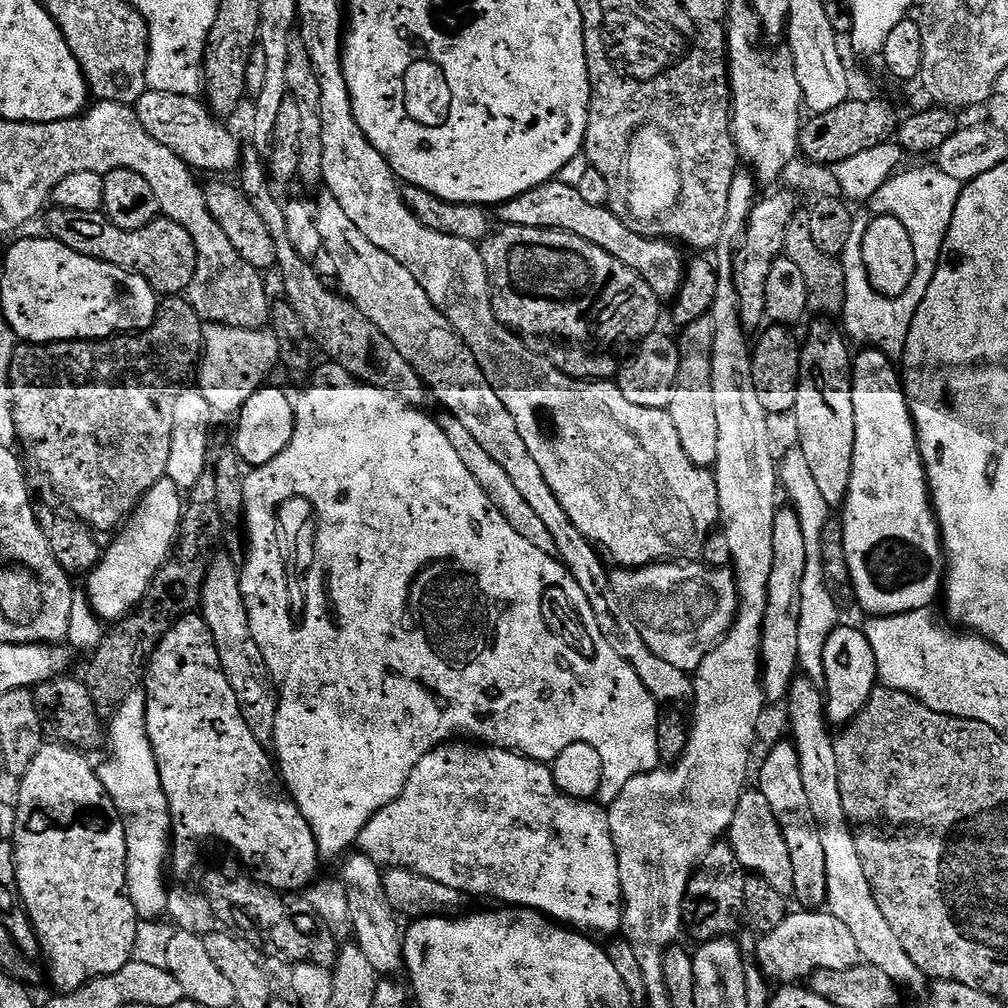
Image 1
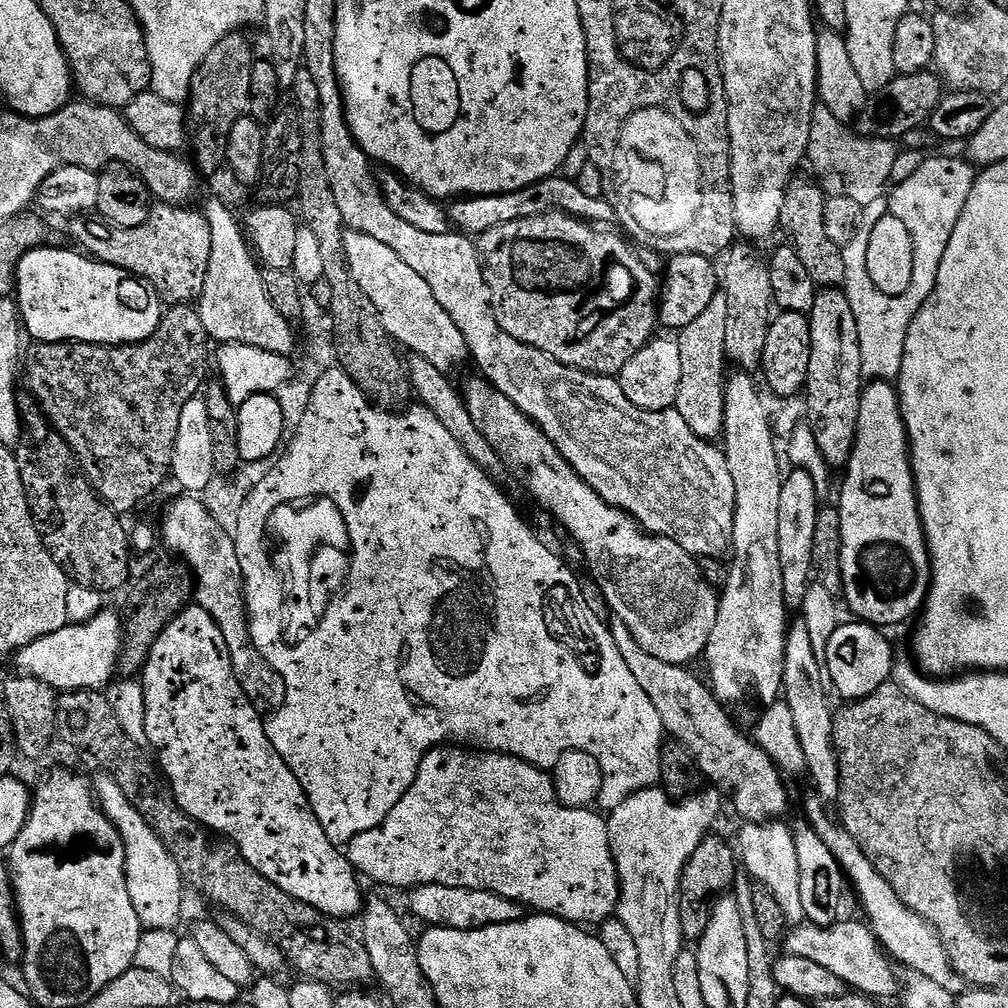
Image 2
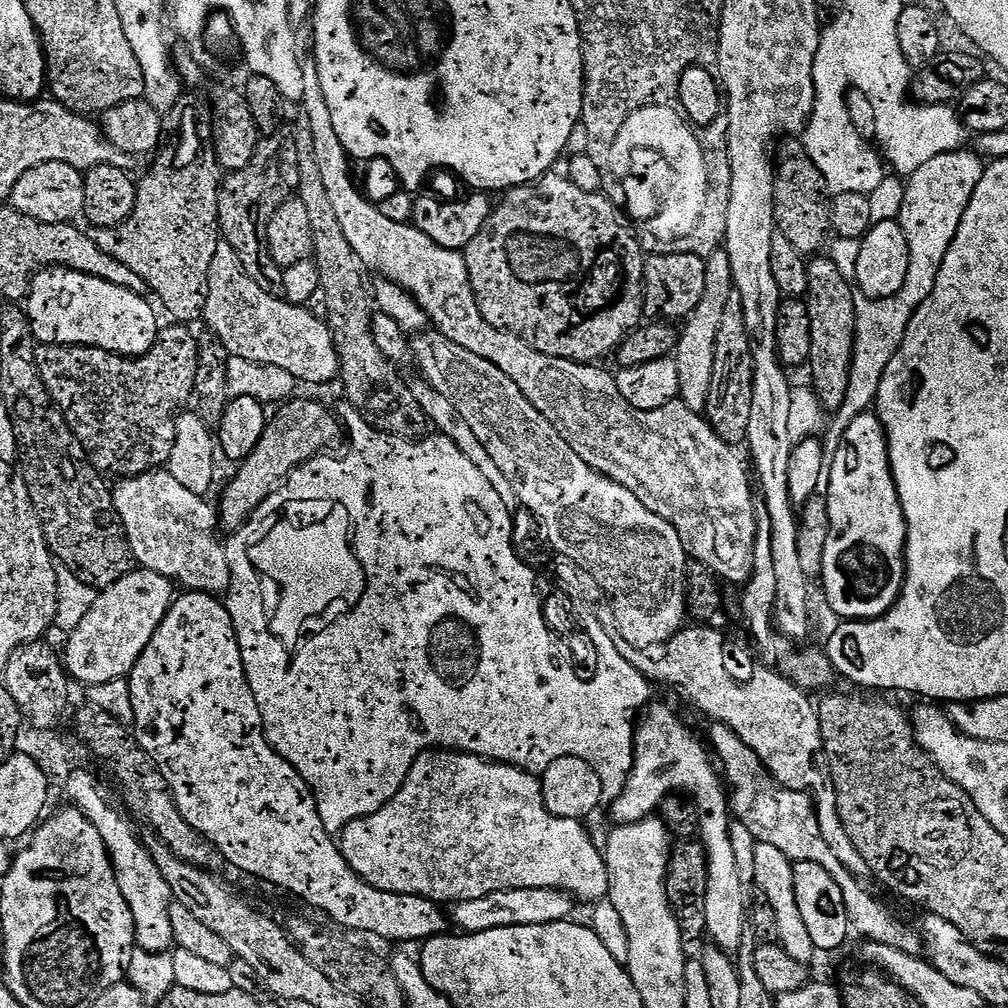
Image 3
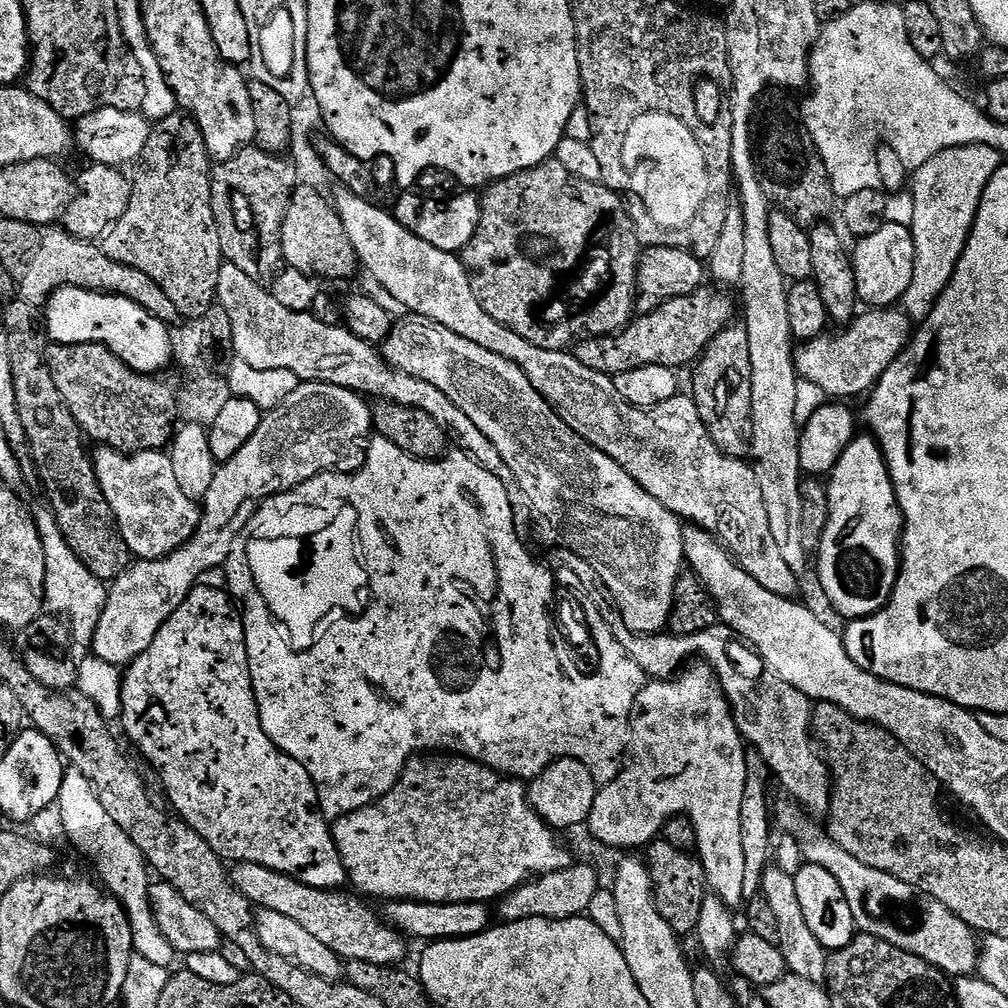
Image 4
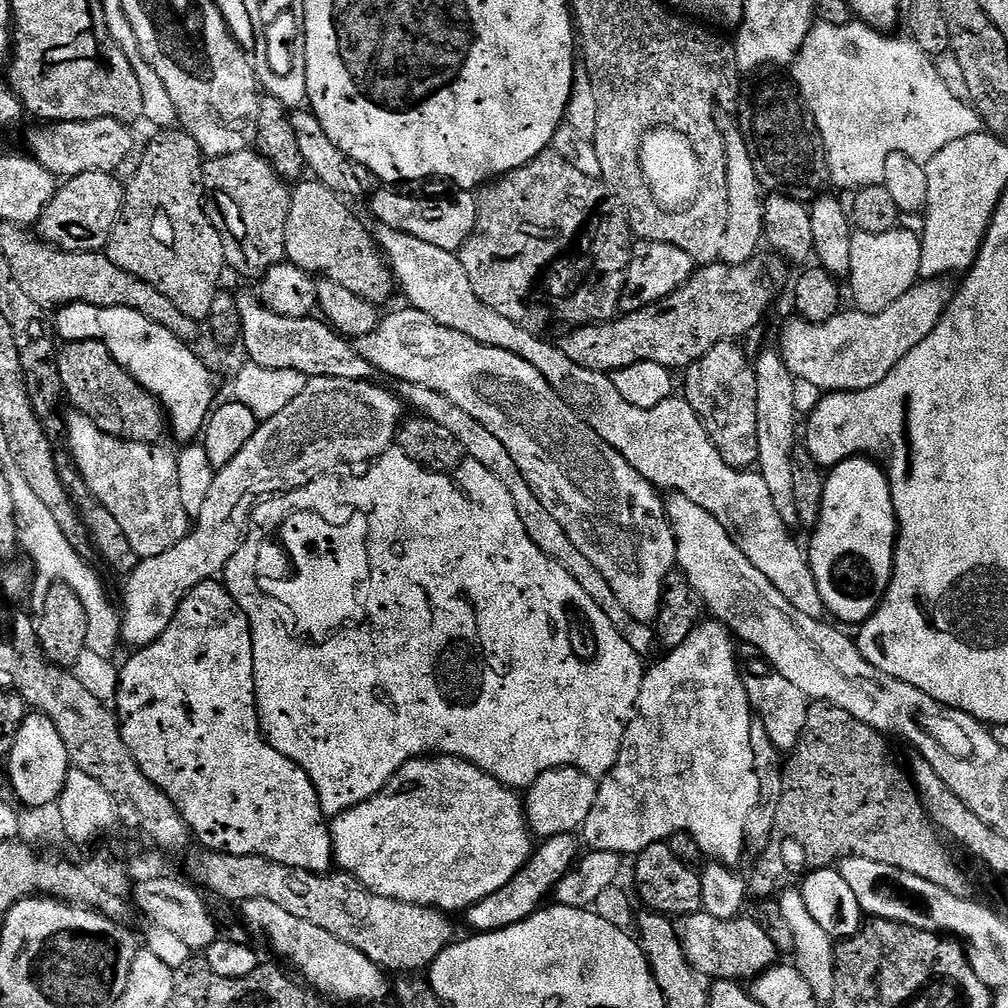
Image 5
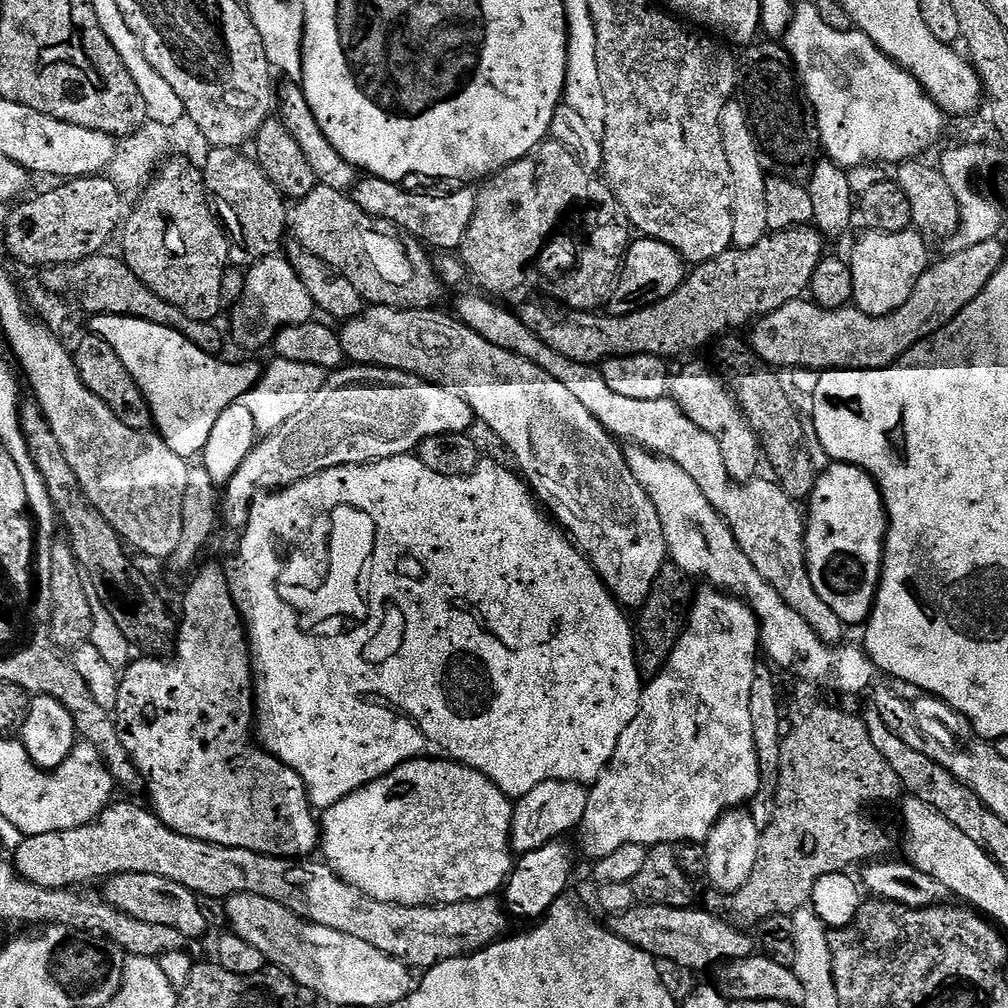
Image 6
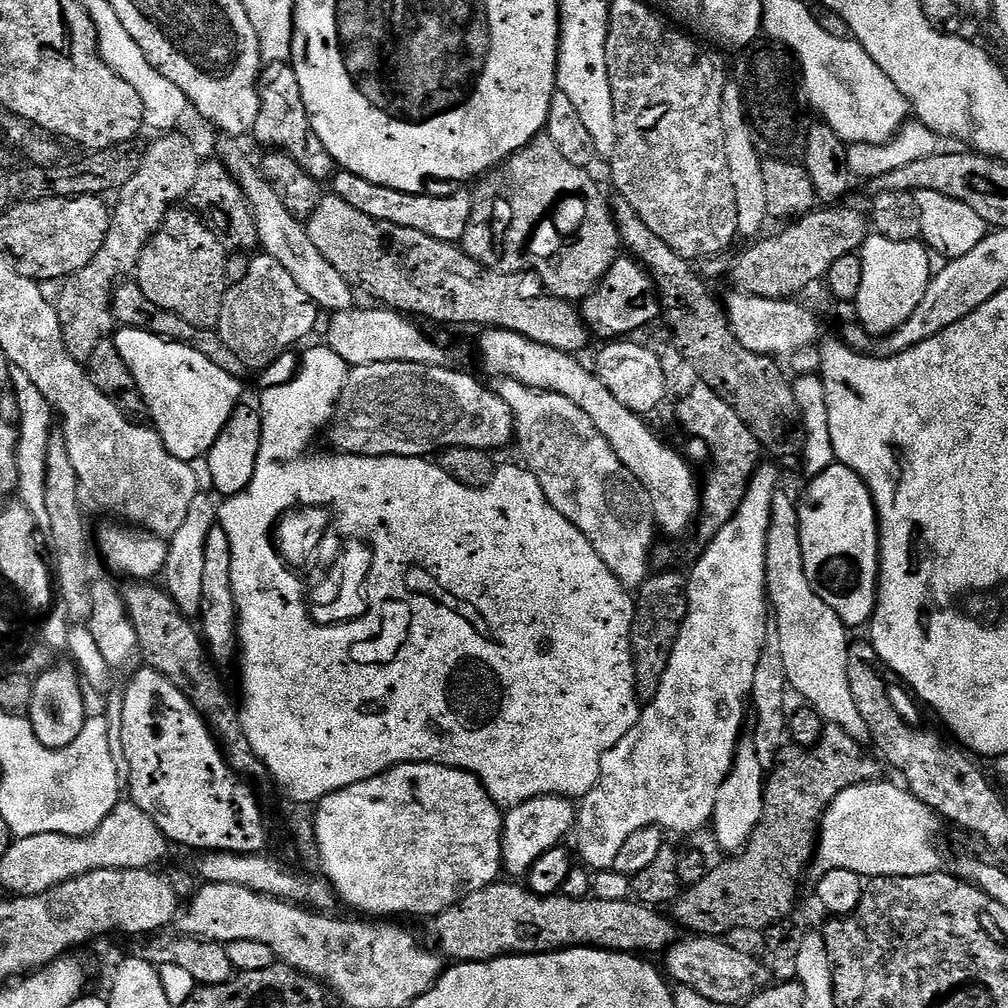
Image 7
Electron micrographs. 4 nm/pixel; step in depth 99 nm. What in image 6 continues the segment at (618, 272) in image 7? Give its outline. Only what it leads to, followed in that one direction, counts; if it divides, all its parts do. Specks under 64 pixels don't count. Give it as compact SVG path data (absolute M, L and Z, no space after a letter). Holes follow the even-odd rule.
M636 239L629 243L628 252L624 256L624 267L620 269L620 279L606 305L607 311L614 316L629 316L646 306L654 306L674 294L674 290L678 290L684 283L686 261L679 252L661 240Z

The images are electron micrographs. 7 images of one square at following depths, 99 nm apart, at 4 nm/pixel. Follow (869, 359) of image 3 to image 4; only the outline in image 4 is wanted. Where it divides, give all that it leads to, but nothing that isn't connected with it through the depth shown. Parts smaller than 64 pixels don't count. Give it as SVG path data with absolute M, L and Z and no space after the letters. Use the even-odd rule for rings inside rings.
M967 144L941 151L915 169L910 186L915 204L911 225L915 244L914 278L900 303L911 319L923 321L952 281L954 270L968 245L985 189L1003 162L1003 153L996 148Z

